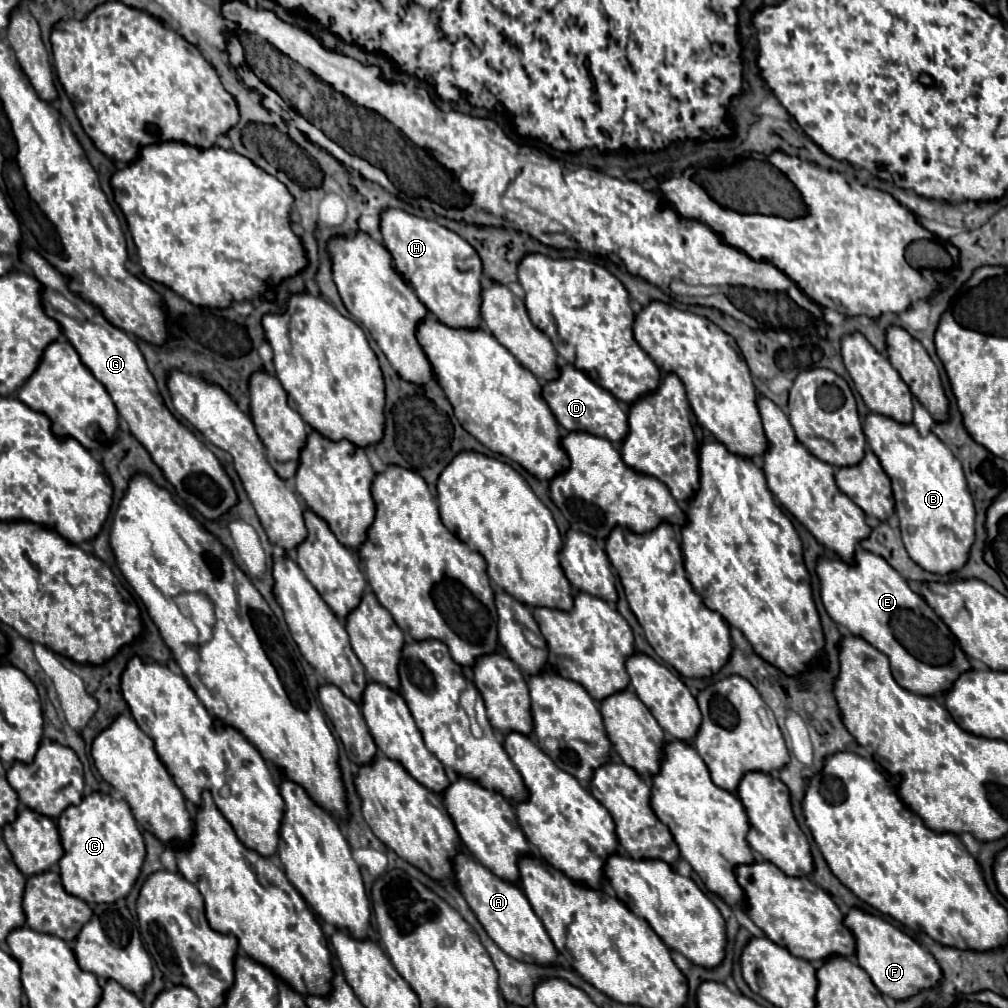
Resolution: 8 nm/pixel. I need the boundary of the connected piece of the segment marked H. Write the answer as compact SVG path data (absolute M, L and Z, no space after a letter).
M386 208L380 214L384 246L392 254L394 270L416 292L422 304L450 328L480 326L480 276L482 262L476 250L452 230L434 220L418 218L400 208Z

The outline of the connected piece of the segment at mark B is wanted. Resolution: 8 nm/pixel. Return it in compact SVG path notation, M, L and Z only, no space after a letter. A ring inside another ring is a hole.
M874 412L864 420L860 418L860 424L864 440L868 440L872 452L880 458L884 472L892 480L896 514L910 558L924 570L936 574L948 574L962 568L974 542L976 514L958 458L936 438L936 434L930 432L922 438L914 424L900 424L894 418Z

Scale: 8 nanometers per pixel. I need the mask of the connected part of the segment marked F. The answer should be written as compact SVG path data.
M850 908L850 912L844 916L844 926L854 934L856 938L856 962L860 968L868 972L874 986L888 994L894 1000L904 1000L922 988L936 986L942 972L936 964L934 956L924 950L918 942L914 942L908 934L892 926L890 922L882 920L880 916L868 914L860 908Z

